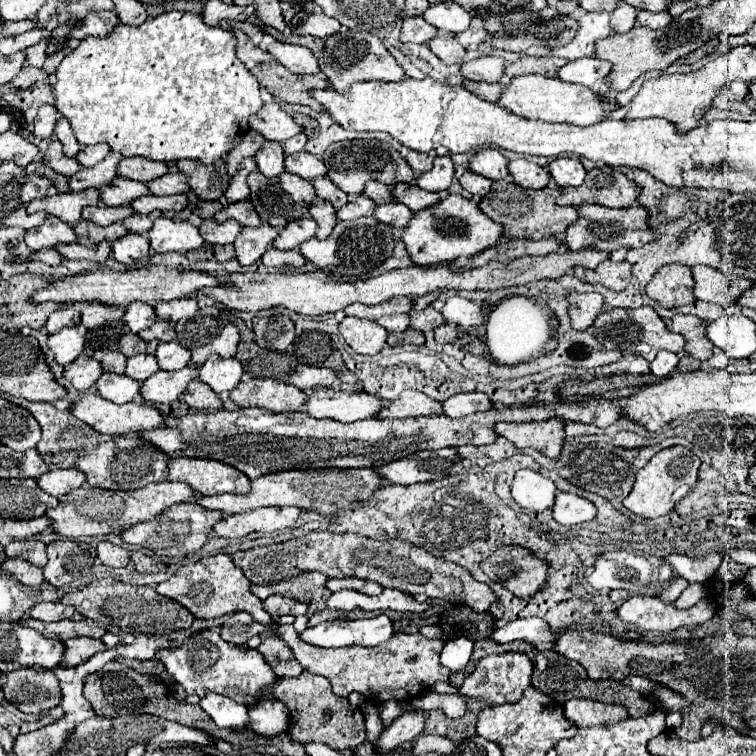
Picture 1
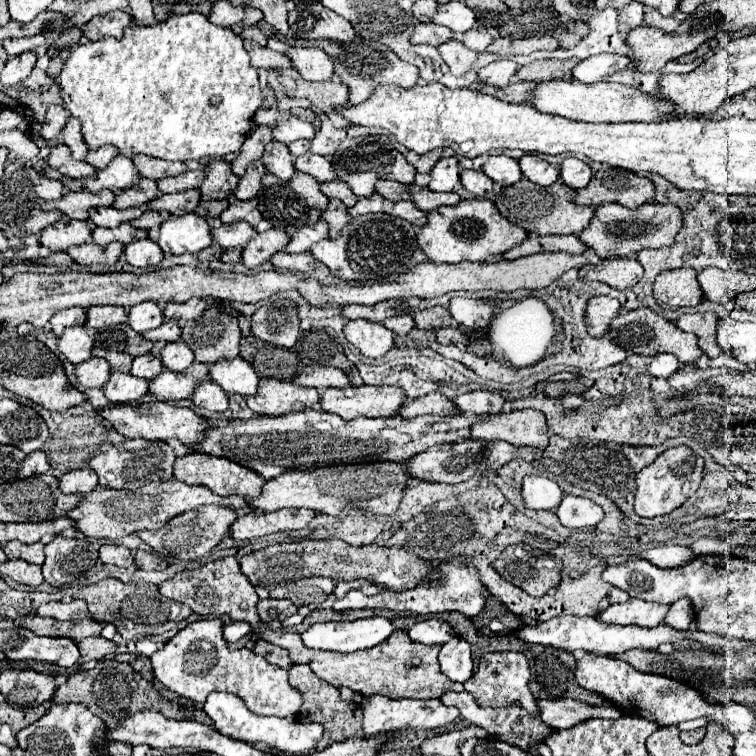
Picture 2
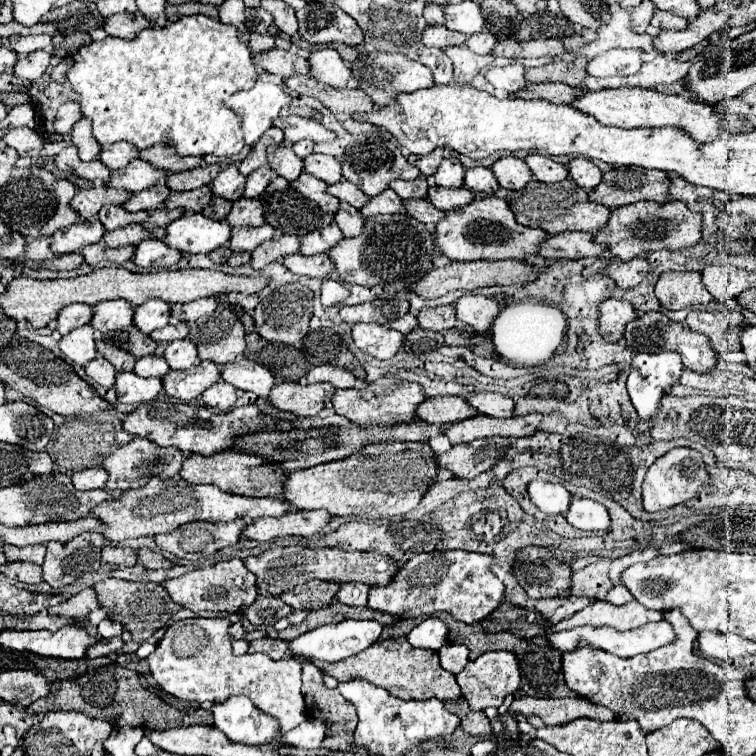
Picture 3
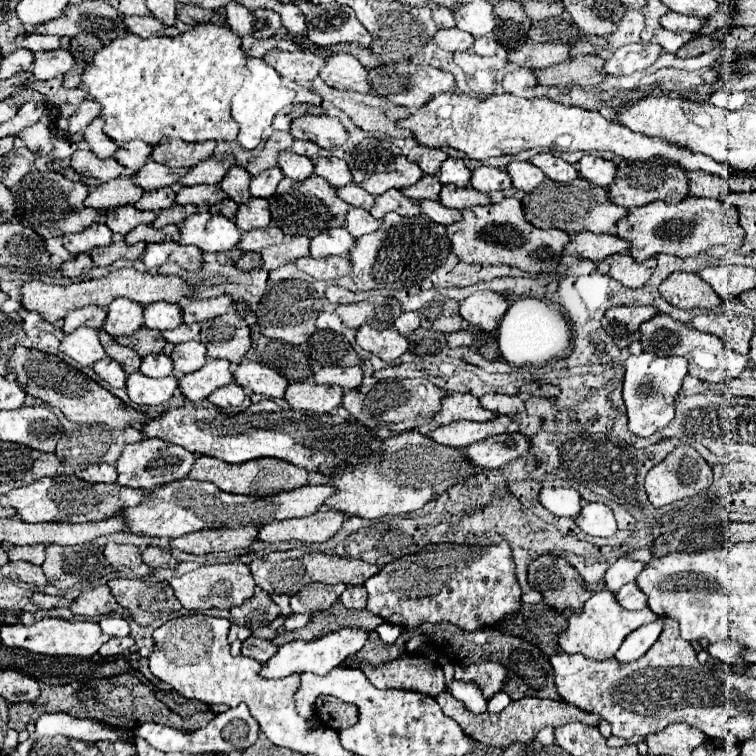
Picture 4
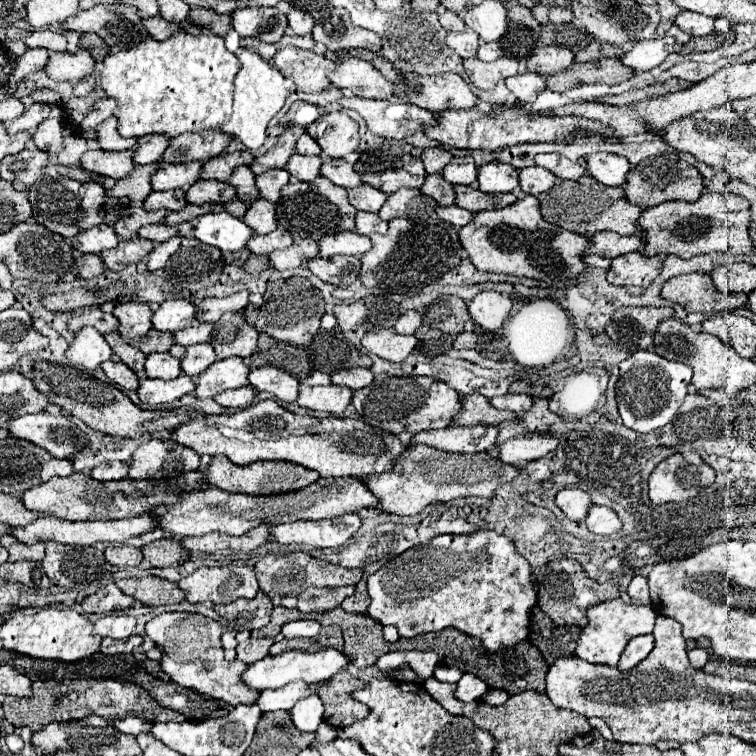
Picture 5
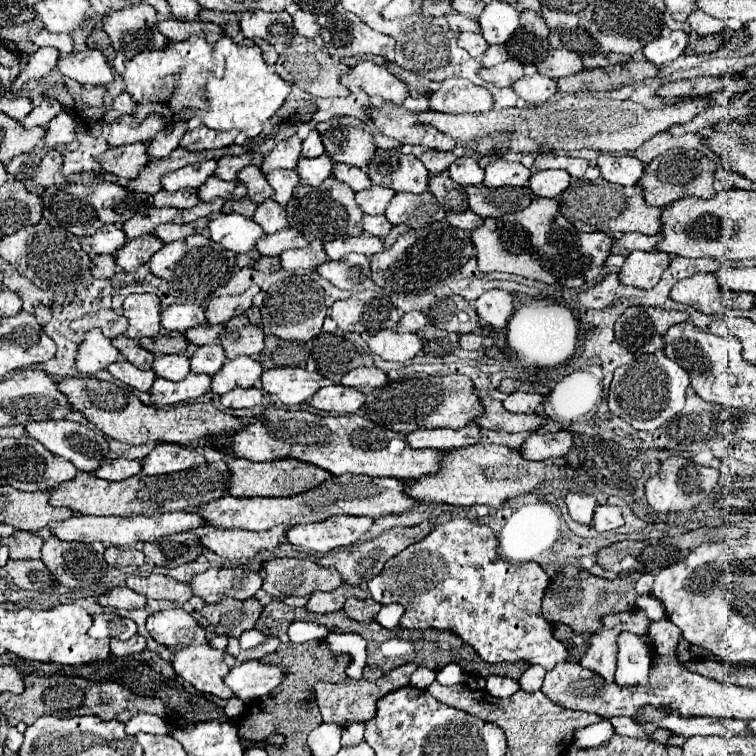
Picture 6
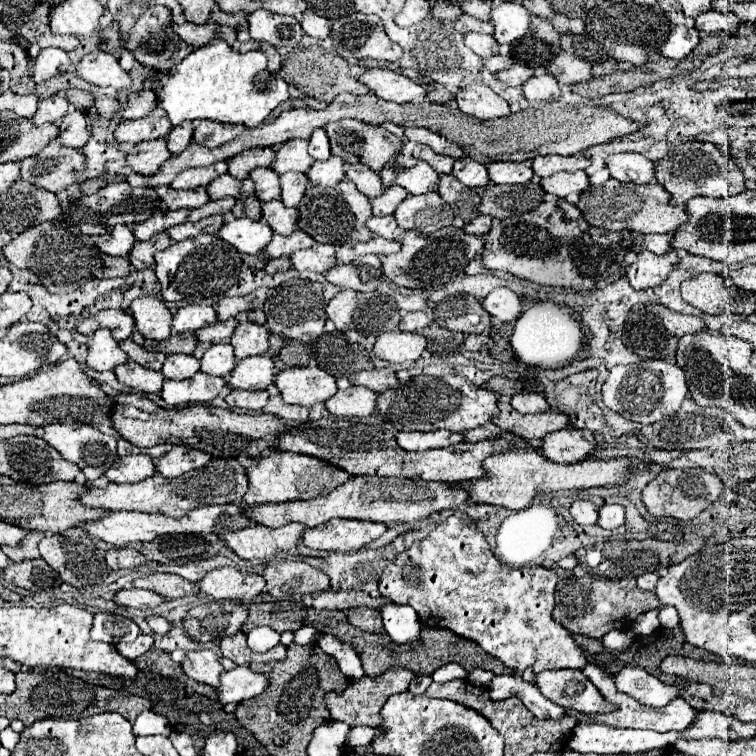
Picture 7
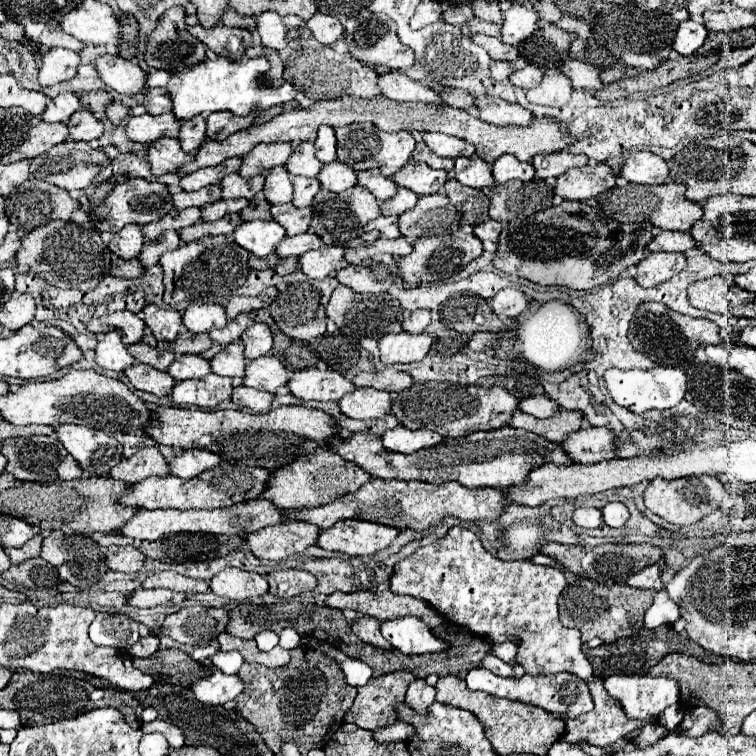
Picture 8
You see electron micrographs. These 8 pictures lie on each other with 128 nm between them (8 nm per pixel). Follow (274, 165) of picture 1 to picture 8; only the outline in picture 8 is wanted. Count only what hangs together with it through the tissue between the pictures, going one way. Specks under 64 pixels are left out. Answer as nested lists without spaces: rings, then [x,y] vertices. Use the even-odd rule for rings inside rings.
[[[334,160],[332,164],[324,164],[320,174],[320,188],[330,190],[330,192],[344,192],[352,186],[356,186],[356,172],[342,164],[340,160]]]

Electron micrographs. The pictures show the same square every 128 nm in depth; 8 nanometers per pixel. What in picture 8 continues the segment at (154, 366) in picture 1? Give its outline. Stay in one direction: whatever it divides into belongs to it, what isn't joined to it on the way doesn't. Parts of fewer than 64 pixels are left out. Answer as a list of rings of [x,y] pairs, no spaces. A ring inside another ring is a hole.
[[[176,356],[176,360],[166,370],[174,380],[188,380],[188,378],[202,378],[210,374],[210,364],[202,356]]]

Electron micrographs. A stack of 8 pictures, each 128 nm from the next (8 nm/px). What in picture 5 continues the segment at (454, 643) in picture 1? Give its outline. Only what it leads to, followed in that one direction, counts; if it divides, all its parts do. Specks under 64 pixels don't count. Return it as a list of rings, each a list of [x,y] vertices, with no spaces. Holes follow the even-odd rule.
[[[464,674],[456,682],[456,698],[462,702],[474,702],[474,700],[482,698],[482,694],[486,690],[488,690],[488,686],[480,678],[474,678],[472,674]]]

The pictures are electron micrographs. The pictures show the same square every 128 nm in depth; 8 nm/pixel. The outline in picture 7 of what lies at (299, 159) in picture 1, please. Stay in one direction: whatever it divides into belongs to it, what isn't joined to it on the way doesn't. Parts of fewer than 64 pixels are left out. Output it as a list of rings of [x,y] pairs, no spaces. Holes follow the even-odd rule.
[[[350,164],[344,170],[346,180],[354,182],[356,188],[366,194],[368,198],[372,196],[380,196],[380,192],[384,192],[384,184],[380,180],[380,176],[376,172],[372,172],[370,168],[366,168],[364,164]]]

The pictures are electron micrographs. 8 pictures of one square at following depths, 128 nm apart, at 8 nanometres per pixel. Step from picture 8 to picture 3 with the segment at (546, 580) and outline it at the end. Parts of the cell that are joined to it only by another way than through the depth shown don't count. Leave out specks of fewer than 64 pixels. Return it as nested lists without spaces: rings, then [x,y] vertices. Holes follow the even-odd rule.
[[[466,550],[418,554],[400,568],[390,586],[374,586],[370,590],[368,608],[390,612],[398,618],[450,612],[456,620],[474,624],[496,610],[504,600],[504,584],[490,572],[490,562],[492,556]]]

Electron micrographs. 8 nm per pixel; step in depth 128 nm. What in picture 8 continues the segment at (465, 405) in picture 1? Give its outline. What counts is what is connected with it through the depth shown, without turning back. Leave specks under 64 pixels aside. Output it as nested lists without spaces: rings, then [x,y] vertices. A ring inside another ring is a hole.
[[[530,396],[520,400],[520,410],[536,418],[548,418],[558,412],[558,404],[546,396]]]

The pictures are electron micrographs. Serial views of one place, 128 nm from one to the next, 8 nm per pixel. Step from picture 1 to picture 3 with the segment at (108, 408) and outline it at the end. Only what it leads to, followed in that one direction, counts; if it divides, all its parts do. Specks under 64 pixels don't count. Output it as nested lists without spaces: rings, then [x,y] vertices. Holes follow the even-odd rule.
[[[154,400],[148,404],[140,404],[136,410],[124,416],[122,428],[134,436],[148,438],[158,446],[174,446],[182,452],[196,452],[204,456],[212,456],[218,452],[226,452],[234,444],[234,436],[240,432],[252,432],[254,426],[272,426],[274,418],[262,416],[256,406],[234,408],[232,412],[216,412],[204,406],[192,404],[168,404],[162,400]]]

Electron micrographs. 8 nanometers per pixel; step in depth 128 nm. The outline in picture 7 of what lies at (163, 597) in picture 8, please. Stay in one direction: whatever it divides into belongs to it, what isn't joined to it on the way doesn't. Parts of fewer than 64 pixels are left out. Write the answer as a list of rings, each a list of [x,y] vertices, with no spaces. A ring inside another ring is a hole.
[[[128,588],[128,590],[120,590],[114,596],[114,602],[118,606],[128,606],[128,608],[154,608],[158,604],[162,604],[166,598],[158,596],[156,592],[148,592],[148,590],[136,590],[136,588]]]

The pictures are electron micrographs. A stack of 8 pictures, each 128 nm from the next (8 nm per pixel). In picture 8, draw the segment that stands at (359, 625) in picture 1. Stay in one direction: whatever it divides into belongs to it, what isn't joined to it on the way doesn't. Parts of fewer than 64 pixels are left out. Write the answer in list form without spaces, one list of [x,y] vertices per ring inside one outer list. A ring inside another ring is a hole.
[[[216,670],[214,674],[194,682],[190,688],[200,702],[216,706],[216,704],[224,704],[228,700],[234,700],[244,690],[244,682],[236,674],[226,676]]]

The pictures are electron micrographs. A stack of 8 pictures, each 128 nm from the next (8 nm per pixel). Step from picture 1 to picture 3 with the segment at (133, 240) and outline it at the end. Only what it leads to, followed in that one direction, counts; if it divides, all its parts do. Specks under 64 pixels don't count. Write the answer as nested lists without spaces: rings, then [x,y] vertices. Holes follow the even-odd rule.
[[[144,240],[136,246],[136,252],[132,256],[132,262],[136,266],[154,266],[154,268],[172,268],[182,258],[182,252],[168,248],[162,240]]]

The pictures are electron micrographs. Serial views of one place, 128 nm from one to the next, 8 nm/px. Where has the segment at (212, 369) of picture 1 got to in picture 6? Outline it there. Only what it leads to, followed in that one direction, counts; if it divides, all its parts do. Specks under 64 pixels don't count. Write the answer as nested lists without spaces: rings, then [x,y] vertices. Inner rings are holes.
[[[270,368],[262,372],[262,388],[268,394],[276,394],[284,406],[304,404],[318,388],[322,376],[310,374],[304,368]]]

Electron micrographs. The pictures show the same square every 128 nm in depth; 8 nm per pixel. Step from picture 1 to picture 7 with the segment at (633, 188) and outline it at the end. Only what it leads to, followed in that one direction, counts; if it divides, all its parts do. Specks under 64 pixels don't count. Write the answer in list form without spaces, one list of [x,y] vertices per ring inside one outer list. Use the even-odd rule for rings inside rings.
[[[686,142],[670,150],[660,162],[656,162],[656,180],[672,196],[670,202],[684,206],[694,196],[712,196],[724,198],[738,192],[744,192],[744,174],[738,164],[720,152],[716,144],[710,142]]]

